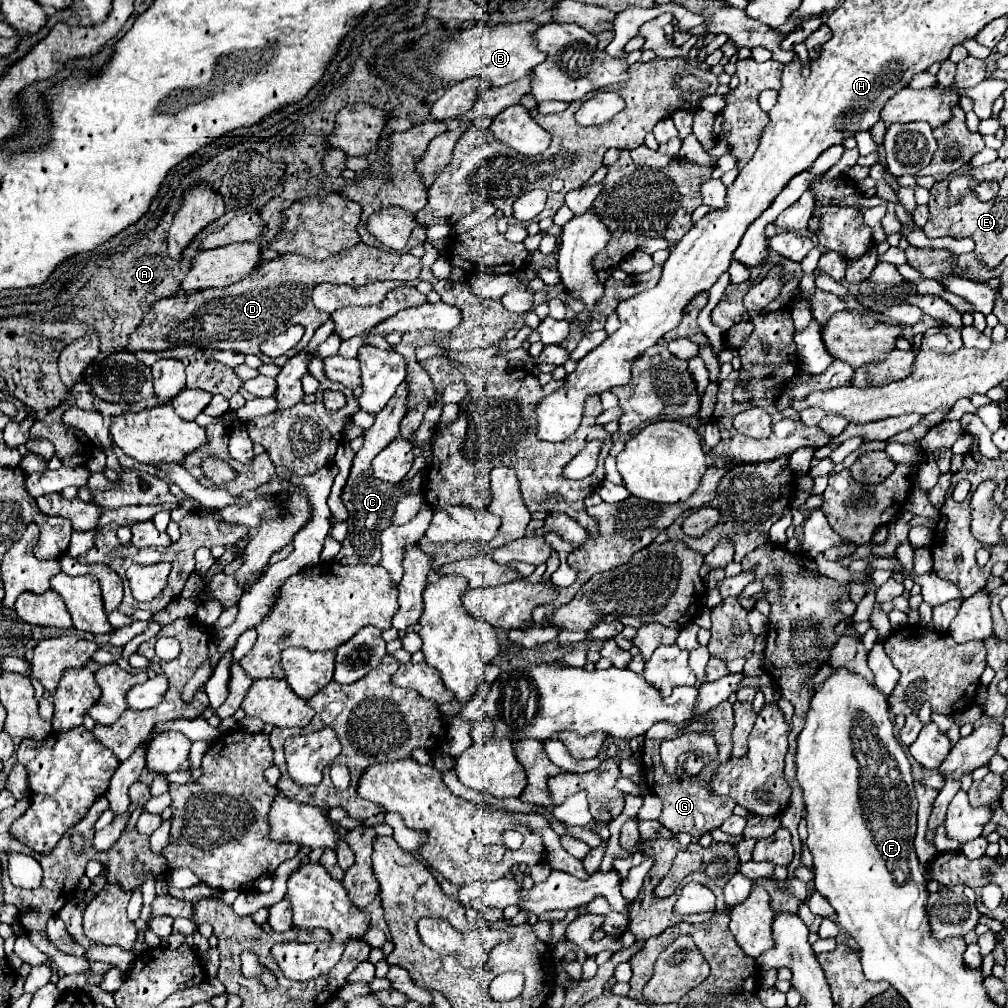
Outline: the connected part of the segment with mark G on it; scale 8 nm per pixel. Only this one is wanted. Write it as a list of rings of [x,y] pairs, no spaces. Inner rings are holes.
[[[646,738],[644,744],[642,744],[642,762],[647,770],[647,780],[650,790],[662,800],[664,804],[664,810],[660,814],[660,824],[664,824],[670,832],[674,834],[680,834],[680,832],[688,832],[696,838],[700,838],[702,834],[714,830],[714,828],[720,828],[724,824],[724,820],[732,814],[732,808],[736,806],[736,802],[728,796],[716,796],[708,784],[664,784],[662,778],[664,778],[664,766],[660,762],[660,756],[658,756],[658,746],[660,746],[660,740],[652,740],[652,738]]]

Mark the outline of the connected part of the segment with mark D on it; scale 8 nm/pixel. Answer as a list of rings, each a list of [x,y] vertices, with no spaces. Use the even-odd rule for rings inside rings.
[[[364,242],[330,256],[328,260],[310,260],[300,254],[280,254],[270,262],[262,262],[252,276],[228,286],[206,288],[190,294],[178,294],[156,300],[142,324],[128,338],[126,350],[162,352],[178,346],[234,350],[240,354],[256,354],[262,362],[270,360],[260,352],[260,344],[278,336],[292,324],[306,326],[312,338],[316,328],[324,324],[324,312],[312,304],[312,288],[320,282],[336,282],[350,286],[366,286],[384,280],[416,280],[420,274],[420,258],[412,254],[392,254]]]

